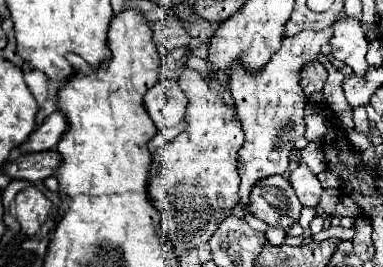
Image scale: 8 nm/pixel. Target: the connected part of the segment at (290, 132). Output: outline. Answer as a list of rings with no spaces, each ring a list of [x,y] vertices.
[[[301,31],[291,37],[281,39],[281,47],[273,57],[257,71],[247,69],[241,61],[231,67],[229,89],[235,99],[235,107],[245,131],[245,143],[239,149],[239,195],[247,201],[249,189],[257,179],[269,175],[281,175],[289,167],[289,153],[295,149],[295,141],[305,135],[305,107],[307,99],[301,89],[301,71],[305,65],[317,61],[321,47],[329,43],[331,31]]]

